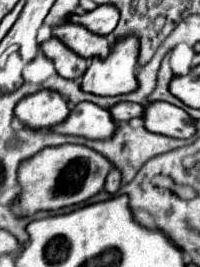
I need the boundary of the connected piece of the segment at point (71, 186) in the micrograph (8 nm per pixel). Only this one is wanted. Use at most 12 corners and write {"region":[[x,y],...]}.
{"region":[[47,147],[19,167],[19,213],[79,205],[103,189],[109,159]]}

